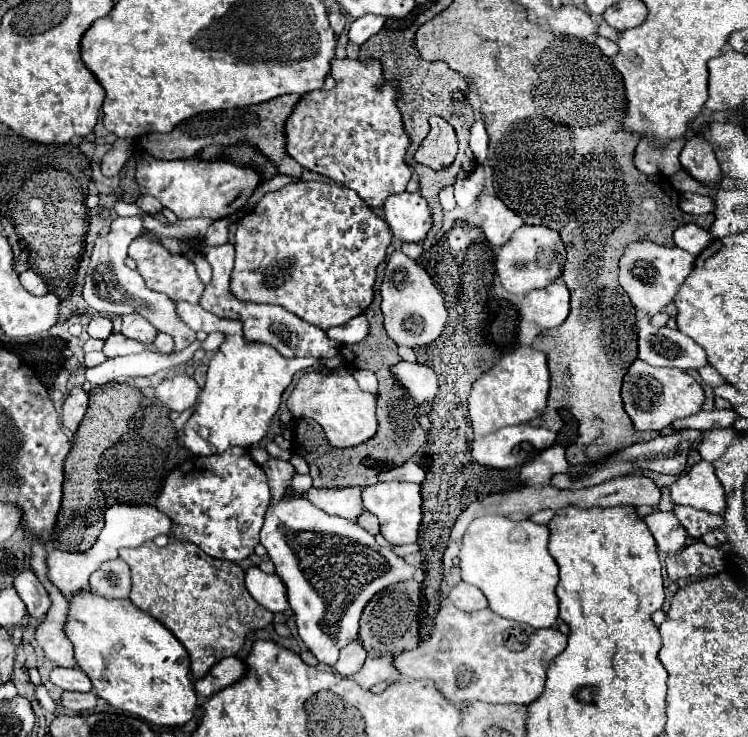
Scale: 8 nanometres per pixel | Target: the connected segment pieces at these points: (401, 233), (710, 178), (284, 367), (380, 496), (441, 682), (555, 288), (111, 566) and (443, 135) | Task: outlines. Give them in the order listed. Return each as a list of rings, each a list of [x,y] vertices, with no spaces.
[[[419,192],[393,194],[385,202],[385,222],[401,242],[421,242],[431,228],[431,210]]]
[[[705,138],[687,140],[685,148],[681,150],[681,166],[699,182],[715,184],[723,178],[715,152]]]
[[[185,318],[185,324],[191,326],[193,330],[205,330],[205,332],[221,330],[227,336],[223,346],[219,348],[219,354],[213,356],[209,362],[207,384],[199,392],[195,410],[183,428],[183,434],[185,434],[183,444],[197,456],[213,456],[233,446],[259,444],[265,438],[271,426],[271,420],[279,410],[283,390],[291,384],[291,378],[297,370],[306,370],[317,364],[328,369],[343,366],[341,354],[335,354],[329,359],[306,357],[289,360],[277,354],[277,350],[273,350],[271,346],[245,342],[241,332],[241,322],[237,320]]]
[[[377,482],[363,488],[363,510],[379,518],[381,536],[389,544],[413,544],[421,524],[421,488],[411,482]]]
[[[453,607],[447,610],[439,609],[433,619],[431,636],[425,642],[419,642],[419,648],[413,654],[411,672],[407,674],[415,678],[409,678],[409,680],[423,680],[423,678],[433,680],[437,690],[453,704],[461,704],[469,700],[481,700],[481,702],[493,702],[493,704],[509,704],[509,702],[531,704],[535,702],[543,692],[545,670],[549,662],[567,648],[567,636],[561,634],[557,628],[535,630],[531,626],[519,624],[519,644],[523,644],[523,648],[511,650],[505,644],[505,640],[507,640],[507,630],[513,626],[517,626],[517,622],[505,620],[493,614],[493,610],[489,608],[473,613],[455,611]]]
[[[557,280],[545,290],[533,290],[523,298],[521,316],[539,328],[557,328],[569,314],[569,290]]]
[[[121,558],[103,562],[99,570],[91,574],[89,592],[97,596],[127,600],[129,590],[131,590],[131,574],[129,574],[129,566]]]
[[[439,116],[429,118],[430,132],[415,152],[415,160],[419,164],[431,166],[433,170],[441,170],[453,163],[458,141],[453,127]]]

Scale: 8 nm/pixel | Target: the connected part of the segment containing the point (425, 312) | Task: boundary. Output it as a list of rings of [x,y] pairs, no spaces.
[[[393,252],[387,260],[380,294],[383,298],[381,310],[385,316],[385,330],[395,344],[417,348],[417,346],[431,344],[431,340],[439,338],[439,334],[445,328],[449,312],[443,304],[441,292],[435,288],[431,276],[415,260],[411,260],[403,252]]]

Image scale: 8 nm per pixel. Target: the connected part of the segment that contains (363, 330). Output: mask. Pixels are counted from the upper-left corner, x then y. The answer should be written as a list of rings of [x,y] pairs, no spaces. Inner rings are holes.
[[[361,314],[361,316],[351,318],[347,324],[329,328],[327,336],[341,344],[355,344],[355,342],[361,342],[367,336],[367,332],[369,332],[369,324],[367,324],[367,318]]]

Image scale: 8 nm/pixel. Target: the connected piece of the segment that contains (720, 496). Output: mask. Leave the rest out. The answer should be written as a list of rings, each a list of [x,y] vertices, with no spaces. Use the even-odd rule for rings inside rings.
[[[697,462],[669,486],[669,492],[675,504],[693,506],[711,514],[725,512],[725,492],[711,462]]]

